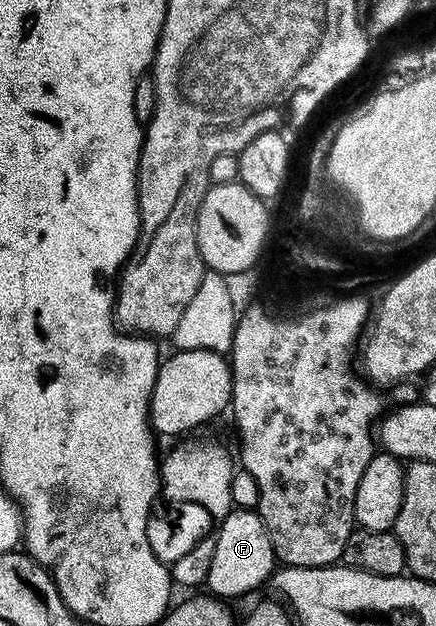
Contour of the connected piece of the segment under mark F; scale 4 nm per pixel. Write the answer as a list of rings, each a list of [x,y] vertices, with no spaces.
[[[234,509],[220,520],[217,536],[212,540],[215,557],[211,557],[207,587],[214,596],[230,601],[236,595],[245,595],[256,587],[270,582],[275,570],[273,541],[261,516],[253,509]]]

